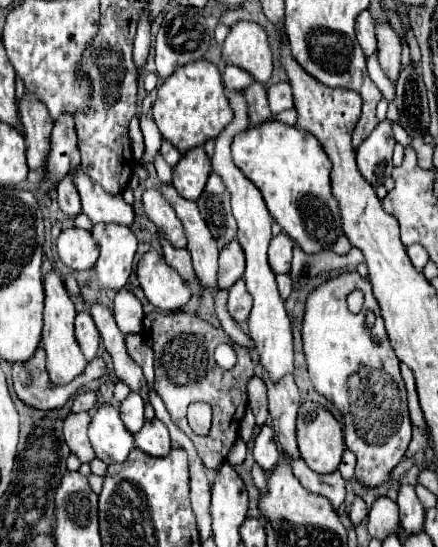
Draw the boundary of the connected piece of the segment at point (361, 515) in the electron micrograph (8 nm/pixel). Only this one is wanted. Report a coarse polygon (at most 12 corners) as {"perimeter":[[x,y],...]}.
{"perimeter":[[354,498],[350,506],[352,526],[358,524],[368,516],[368,508],[362,498]]}

